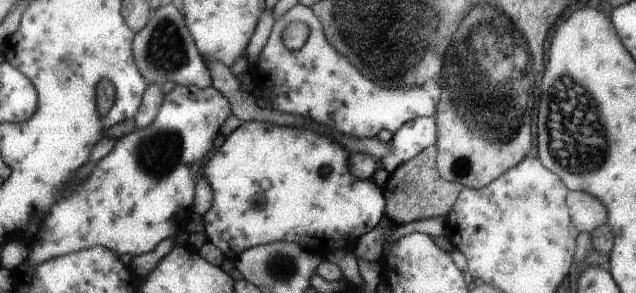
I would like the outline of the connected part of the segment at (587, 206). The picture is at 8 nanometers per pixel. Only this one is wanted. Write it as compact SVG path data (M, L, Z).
M569 191L566 200L570 216L579 232L591 232L610 220L608 209L598 197L583 191Z

